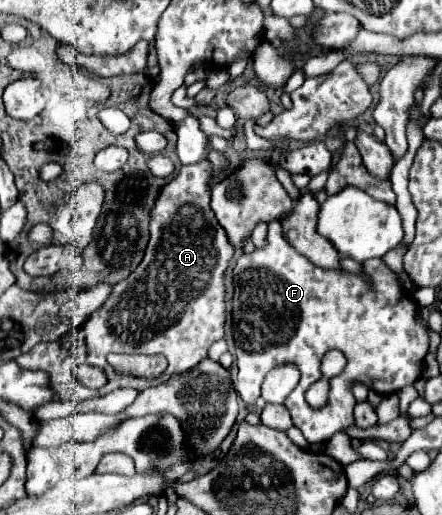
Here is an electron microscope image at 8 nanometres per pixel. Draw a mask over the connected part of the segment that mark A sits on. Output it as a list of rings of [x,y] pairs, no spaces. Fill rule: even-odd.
[[[203,160],[197,164],[183,166],[179,174],[161,188],[155,206],[151,210],[151,224],[149,224],[149,244],[143,256],[143,262],[135,268],[133,274],[129,274],[125,280],[117,282],[113,286],[113,294],[107,298],[107,302],[89,316],[89,320],[75,332],[71,332],[71,348],[67,340],[49,342],[49,344],[37,344],[31,348],[27,354],[17,358],[17,364],[23,368],[31,370],[43,370],[51,378],[51,388],[57,392],[61,400],[73,400],[73,402],[83,402],[93,396],[103,396],[115,388],[135,388],[135,390],[145,390],[149,386],[157,386],[165,380],[169,380],[173,374],[187,372],[195,364],[199,364],[203,358],[207,358],[207,348],[223,338],[223,324],[225,324],[225,302],[223,302],[223,272],[229,266],[229,260],[233,256],[233,246],[229,244],[229,238],[223,234],[223,228],[217,224],[217,218],[213,216],[213,210],[209,206],[211,202],[211,162]],[[187,208],[191,214],[181,216],[179,210]],[[109,352],[125,352],[125,354],[165,354],[169,360],[169,368],[159,376],[153,378],[153,382],[141,382],[139,378],[111,378],[109,374],[109,362],[107,354]],[[79,364],[93,364],[99,366],[107,372],[109,382],[101,390],[89,390],[85,388],[73,374],[75,366]]]

